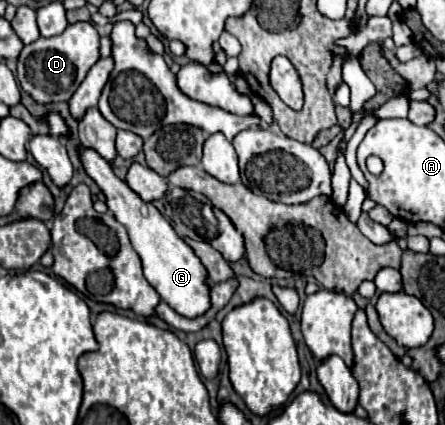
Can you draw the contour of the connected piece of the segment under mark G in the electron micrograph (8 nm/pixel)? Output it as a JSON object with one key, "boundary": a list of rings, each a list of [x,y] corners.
{"boundary":[[[82,145],[78,147],[78,157],[88,177],[94,179],[94,183],[106,195],[106,205],[110,213],[126,227],[132,247],[142,259],[144,277],[160,293],[162,301],[166,301],[176,313],[184,317],[204,315],[206,309],[210,307],[208,285],[204,283],[206,269],[200,263],[200,259],[194,255],[194,251],[176,235],[172,225],[162,217],[162,213],[152,203],[142,201],[134,191],[130,191],[130,187],[122,179],[114,175],[110,163],[104,157],[100,157],[94,149]]]}

